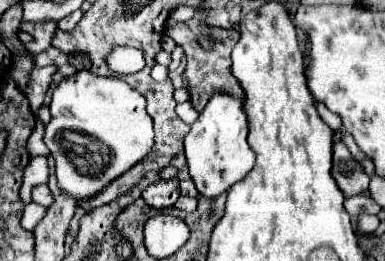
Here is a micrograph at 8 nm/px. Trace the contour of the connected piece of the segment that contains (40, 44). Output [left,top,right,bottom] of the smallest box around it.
[21,20,57,56]

